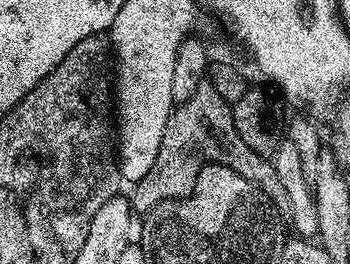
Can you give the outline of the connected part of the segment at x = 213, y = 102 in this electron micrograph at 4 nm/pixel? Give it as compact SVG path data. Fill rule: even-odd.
M203 83L196 87L190 99L175 104L169 110L164 135L160 139L160 151L156 151L156 163L152 163L152 171L148 171L148 175L144 175L144 179L133 186L133 208L149 211L162 201L177 201L179 197L186 197L196 185L198 172L218 162L245 175L275 206L287 204L284 191L274 174L273 164L260 154L250 152L234 126L232 106L220 99L212 86Z

